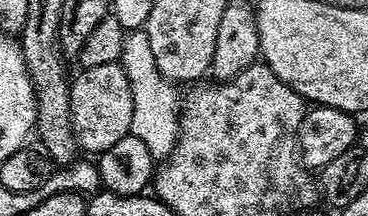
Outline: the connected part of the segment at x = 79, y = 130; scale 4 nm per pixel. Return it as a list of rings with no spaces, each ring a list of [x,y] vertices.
[[[119,62],[82,69],[70,81],[71,126],[80,149],[100,154],[130,135],[133,118],[133,94],[128,74]]]

